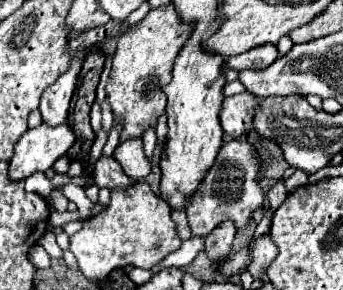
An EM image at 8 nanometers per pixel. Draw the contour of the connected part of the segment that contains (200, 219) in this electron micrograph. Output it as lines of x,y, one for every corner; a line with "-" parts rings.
227,141
213,167
209,169
209,173
205,175
203,183
199,185
197,193
189,199
187,205
187,217
189,217
189,227
193,235
199,237
207,237
207,233
211,233
211,229
215,229
215,225
219,225
219,221
231,219
235,221
237,229
243,229
247,225
247,221
251,219
251,213
261,207
265,195
263,189
257,183
259,177
259,157
253,151
253,147
247,141

